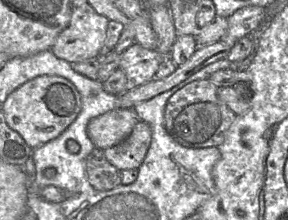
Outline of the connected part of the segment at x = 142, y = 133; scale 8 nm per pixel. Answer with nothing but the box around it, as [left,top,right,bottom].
[103,120,152,170]

